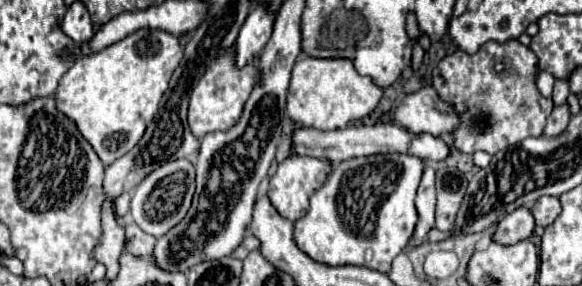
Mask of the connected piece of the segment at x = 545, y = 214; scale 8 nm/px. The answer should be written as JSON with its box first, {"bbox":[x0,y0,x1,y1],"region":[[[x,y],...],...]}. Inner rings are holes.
{"bbox":[533,197,559,227],"region":[[[541,197],[535,205],[533,205],[533,217],[535,223],[541,227],[547,227],[555,221],[555,217],[559,217],[559,197]]]}

